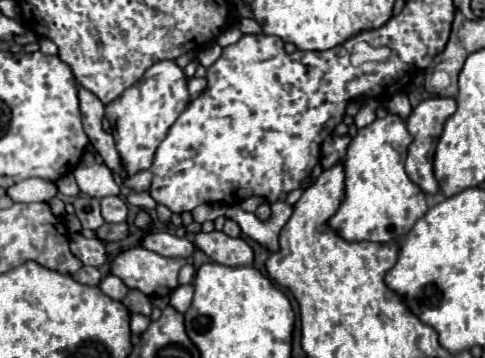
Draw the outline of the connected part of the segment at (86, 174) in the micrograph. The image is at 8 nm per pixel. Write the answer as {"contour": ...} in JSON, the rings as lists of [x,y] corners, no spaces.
{"contour":[[[96,162],[92,166],[78,166],[74,170],[74,176],[80,190],[92,198],[106,198],[120,194],[120,186],[116,184],[114,174],[102,162]]]}

